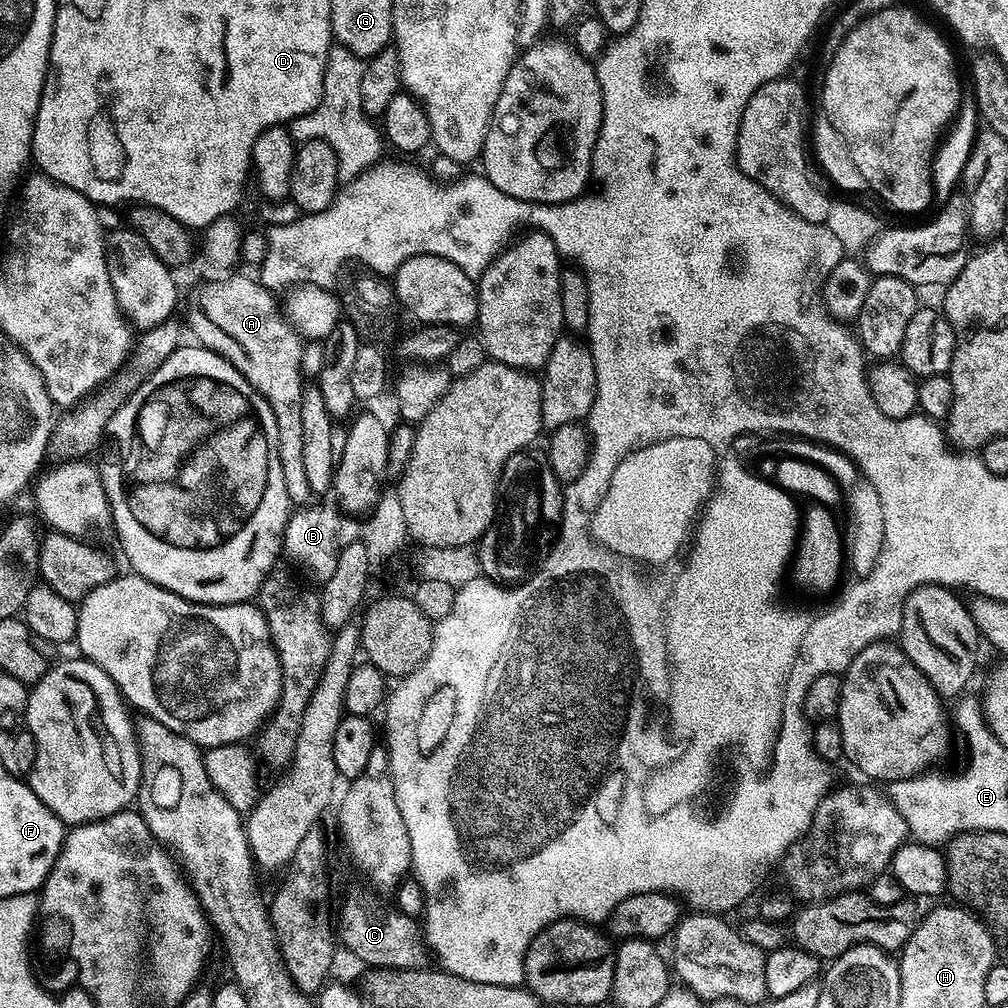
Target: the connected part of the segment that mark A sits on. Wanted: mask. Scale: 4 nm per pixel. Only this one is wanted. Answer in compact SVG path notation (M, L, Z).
M232 276L229 280L220 280L217 284L208 284L196 296L196 305L188 312L187 327L196 335L195 343L202 348L208 348L214 354L226 358L250 386L270 406L274 414L274 422L278 426L278 462L282 462L282 482L286 482L286 494L293 505L303 506L309 503L313 495L306 482L305 466L302 463L302 425L301 407L306 379L300 371L302 352L305 341L299 332L292 327L292 321L276 305L277 297L269 292L259 279L248 276Z

